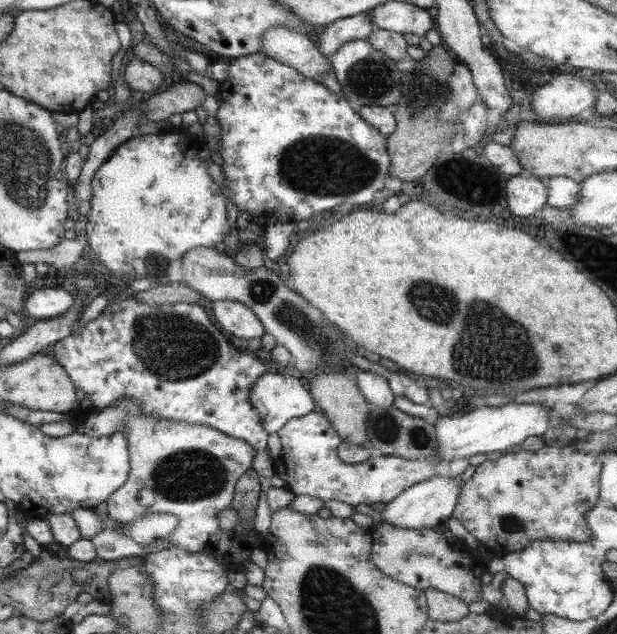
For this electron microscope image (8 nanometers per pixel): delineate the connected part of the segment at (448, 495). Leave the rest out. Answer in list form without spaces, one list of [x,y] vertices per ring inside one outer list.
[[[444,470],[439,474],[421,482],[421,484],[412,485],[404,489],[399,496],[395,496],[388,501],[379,512],[380,521],[390,523],[395,527],[403,529],[420,529],[420,527],[433,527],[438,524],[444,524],[455,511],[457,496],[459,496],[460,478],[449,478],[444,474]]]

